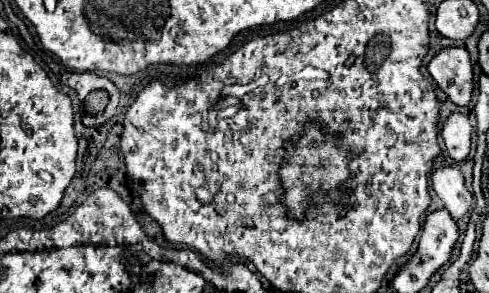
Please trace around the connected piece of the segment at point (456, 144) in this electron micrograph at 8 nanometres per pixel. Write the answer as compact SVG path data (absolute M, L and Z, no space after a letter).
M451 112L443 122L441 136L453 160L463 162L471 150L471 124L463 112Z

